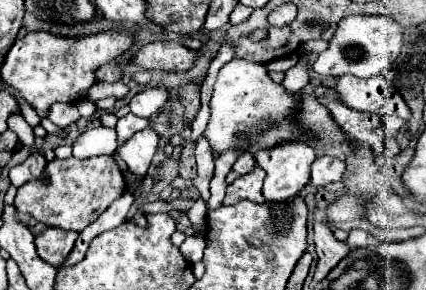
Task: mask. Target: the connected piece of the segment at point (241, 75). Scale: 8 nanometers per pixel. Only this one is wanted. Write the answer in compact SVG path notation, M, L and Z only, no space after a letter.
M233 58L231 62L223 64L217 82L213 86L211 96L211 122L205 130L205 136L211 142L211 148L215 154L225 152L227 148L239 146L235 134L245 132L247 140L241 142L243 146L251 148L251 152L257 152L261 148L269 148L271 144L279 144L285 140L299 140L303 130L295 126L293 112L297 108L297 96L287 94L281 84L275 84L269 76L263 64L253 64L251 60Z

